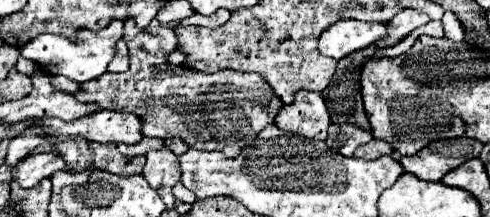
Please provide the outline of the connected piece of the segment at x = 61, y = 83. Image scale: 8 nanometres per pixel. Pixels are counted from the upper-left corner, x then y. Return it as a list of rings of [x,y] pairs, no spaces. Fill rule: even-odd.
[[[50,75],[50,83],[52,83],[56,89],[68,91],[68,93],[76,93],[76,91],[80,89],[80,83],[70,81],[70,79],[66,79],[66,77],[60,77],[60,75]]]

